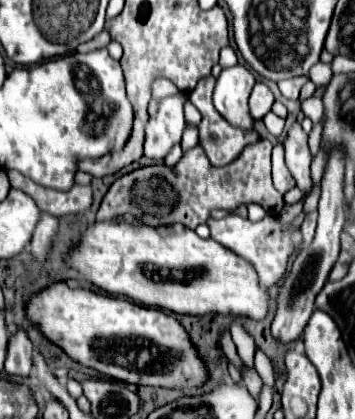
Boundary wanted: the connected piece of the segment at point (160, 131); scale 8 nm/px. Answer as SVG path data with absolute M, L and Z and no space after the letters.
M180 96L164 98L160 102L156 116L152 116L146 126L144 156L152 158L154 162L162 162L166 154L172 150L172 146L180 142L184 124L186 122L184 122L182 98Z

